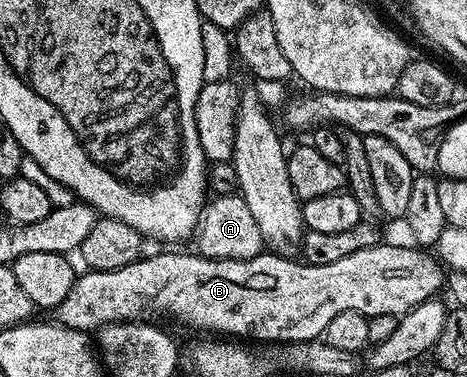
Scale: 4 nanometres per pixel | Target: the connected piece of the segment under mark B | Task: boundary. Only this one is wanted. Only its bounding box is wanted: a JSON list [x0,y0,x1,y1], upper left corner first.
[55,243,443,343]

